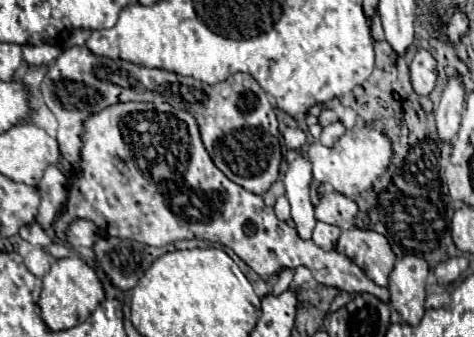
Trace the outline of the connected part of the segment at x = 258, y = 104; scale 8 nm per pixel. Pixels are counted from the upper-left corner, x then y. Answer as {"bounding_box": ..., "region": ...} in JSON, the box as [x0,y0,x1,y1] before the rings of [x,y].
{"bounding_box":[41,47,283,195],"region":[[[71,47],[49,67],[47,77],[41,83],[41,93],[45,105],[59,121],[55,139],[59,143],[61,165],[67,175],[77,169],[83,121],[91,113],[119,101],[165,101],[177,109],[189,111],[197,119],[205,149],[209,151],[213,163],[233,183],[255,195],[263,195],[279,177],[283,155],[275,107],[249,73],[235,73],[223,83],[207,85],[165,69],[149,69],[123,59],[113,61],[99,57],[87,47]]]}

